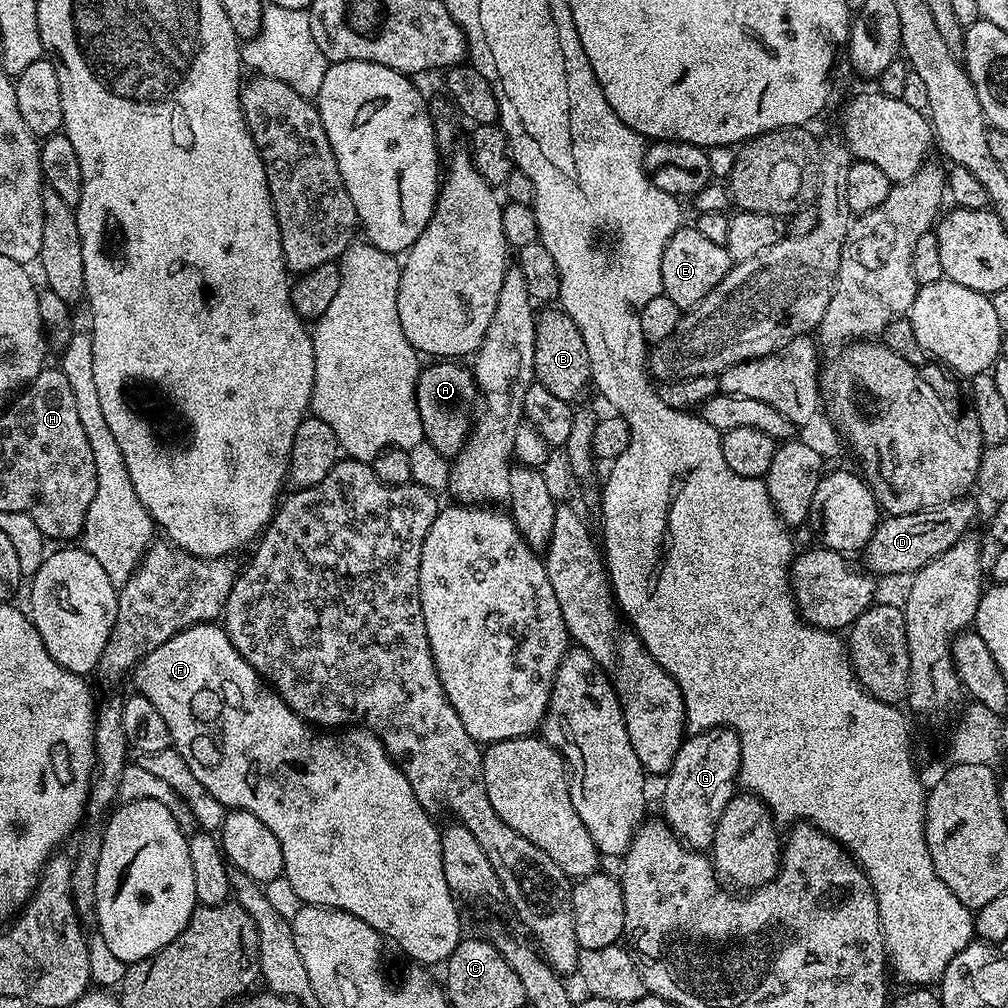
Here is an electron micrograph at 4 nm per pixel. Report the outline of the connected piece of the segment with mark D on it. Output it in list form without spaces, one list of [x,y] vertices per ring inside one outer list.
[[[972,498],[952,500],[941,507],[925,508],[923,512],[914,514],[885,515],[877,523],[874,534],[868,539],[868,545],[862,550],[862,557],[864,556],[865,560],[863,563],[867,571],[877,577],[904,575],[907,577],[916,573],[922,566],[926,566],[934,558],[938,558],[938,554],[950,550],[954,542],[965,539],[969,535],[968,527],[975,520],[976,504]]]

